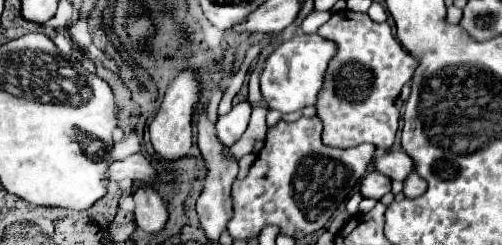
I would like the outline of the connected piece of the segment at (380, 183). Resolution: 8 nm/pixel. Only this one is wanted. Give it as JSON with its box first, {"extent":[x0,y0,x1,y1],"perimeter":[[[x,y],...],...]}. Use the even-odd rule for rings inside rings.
{"extent":[360,172,390,200],"perimeter":[[[370,172],[362,178],[360,182],[360,192],[364,198],[374,198],[380,200],[386,192],[390,192],[390,178],[386,178],[384,174],[376,174]]]}

